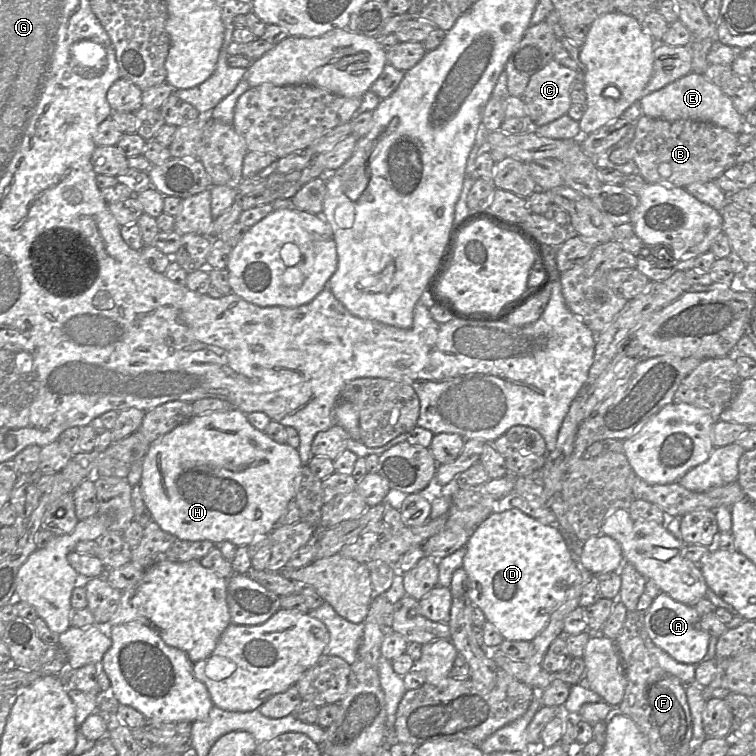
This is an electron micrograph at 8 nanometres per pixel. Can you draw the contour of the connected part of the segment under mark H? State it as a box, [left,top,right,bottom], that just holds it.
[140,409,302,546]

